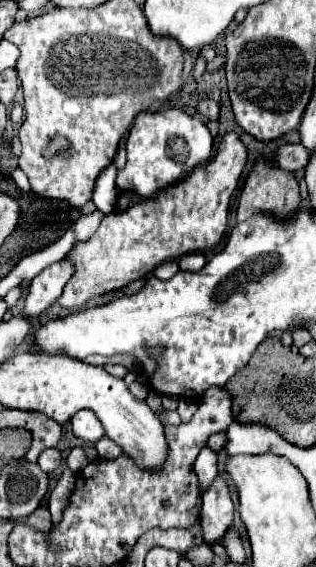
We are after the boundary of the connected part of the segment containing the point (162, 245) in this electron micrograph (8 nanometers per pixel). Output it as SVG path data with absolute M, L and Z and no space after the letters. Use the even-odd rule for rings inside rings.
M226 133L216 149L216 155L208 159L204 167L196 167L188 179L174 183L168 191L160 191L156 199L136 203L122 213L104 215L96 235L86 243L78 243L66 255L74 261L76 273L66 283L58 305L78 309L88 299L122 289L144 275L148 277L164 261L218 245L226 231L230 197L238 187L246 159L248 153L238 135Z

